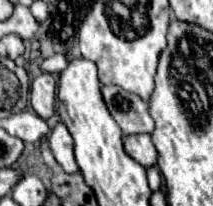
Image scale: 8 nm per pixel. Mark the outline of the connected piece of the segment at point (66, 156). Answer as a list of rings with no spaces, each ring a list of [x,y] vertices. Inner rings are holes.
[[[59,120],[57,126],[51,130],[49,146],[51,146],[55,160],[61,164],[61,168],[65,172],[69,172],[69,174],[79,172],[79,166],[73,156],[73,140],[71,140],[71,134],[67,132],[67,126],[63,124],[63,120]]]

